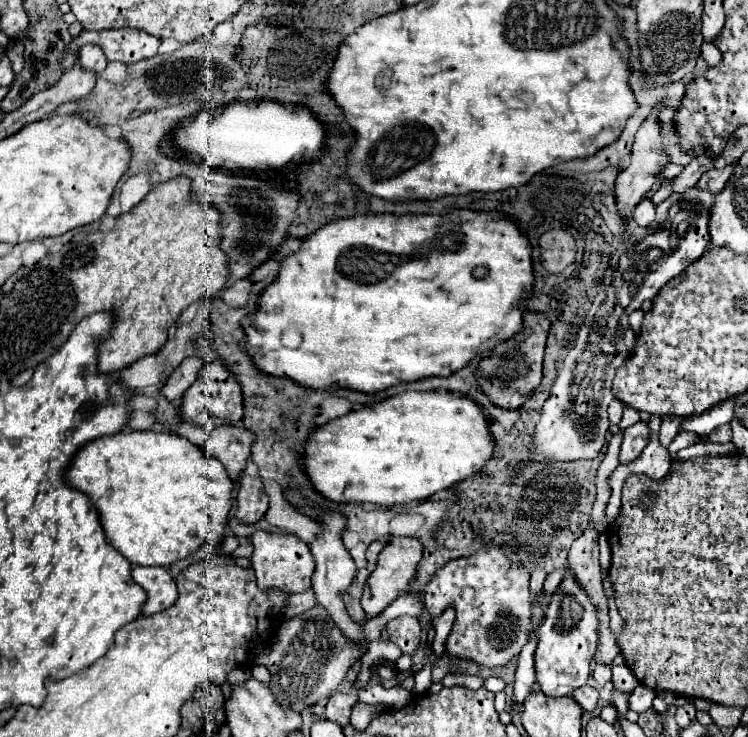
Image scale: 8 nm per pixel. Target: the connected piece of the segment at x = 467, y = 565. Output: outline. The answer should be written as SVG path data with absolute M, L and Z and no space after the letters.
M498 547L476 551L468 557L460 557L444 565L432 581L426 585L426 609L432 615L442 615L442 611L452 603L456 611L454 627L446 639L446 649L456 659L472 659L486 667L506 665L512 657L520 653L524 643L528 641L528 627L530 627L530 589L528 589L530 573L522 565L514 565L510 559L502 555Z

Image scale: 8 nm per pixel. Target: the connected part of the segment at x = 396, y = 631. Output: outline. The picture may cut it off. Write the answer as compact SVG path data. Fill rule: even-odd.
M396 617L386 625L386 631L390 641L396 643L406 655L416 653L416 649L420 647L420 623L416 617Z

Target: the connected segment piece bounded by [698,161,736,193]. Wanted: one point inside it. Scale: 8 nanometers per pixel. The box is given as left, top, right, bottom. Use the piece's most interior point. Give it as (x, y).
(715, 179)

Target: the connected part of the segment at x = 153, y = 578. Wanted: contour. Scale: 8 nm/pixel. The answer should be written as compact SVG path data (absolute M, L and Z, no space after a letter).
M134 567L132 577L148 595L142 615L152 615L176 605L178 589L174 577L164 567Z

